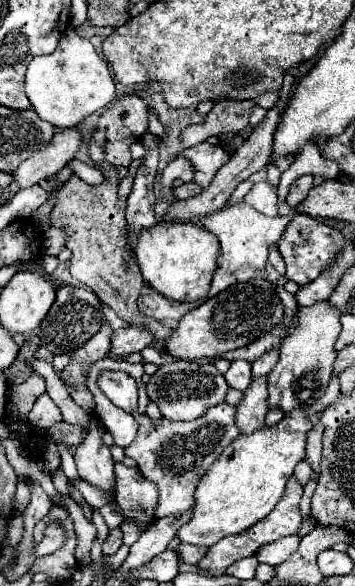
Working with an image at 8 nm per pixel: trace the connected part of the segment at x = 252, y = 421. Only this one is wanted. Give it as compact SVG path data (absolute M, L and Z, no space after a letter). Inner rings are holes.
M266 377L252 379L250 387L244 393L242 403L238 405L236 425L240 433L252 433L264 425L264 417L268 413L268 381Z

